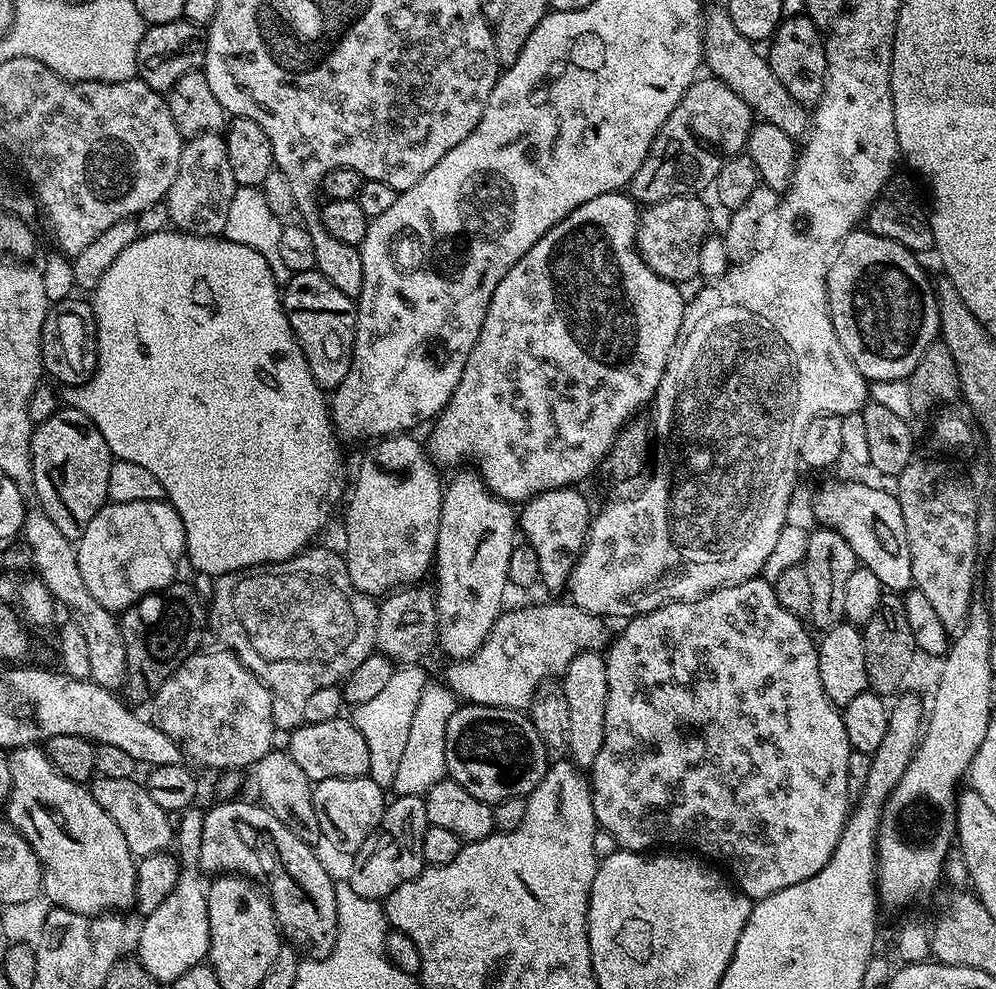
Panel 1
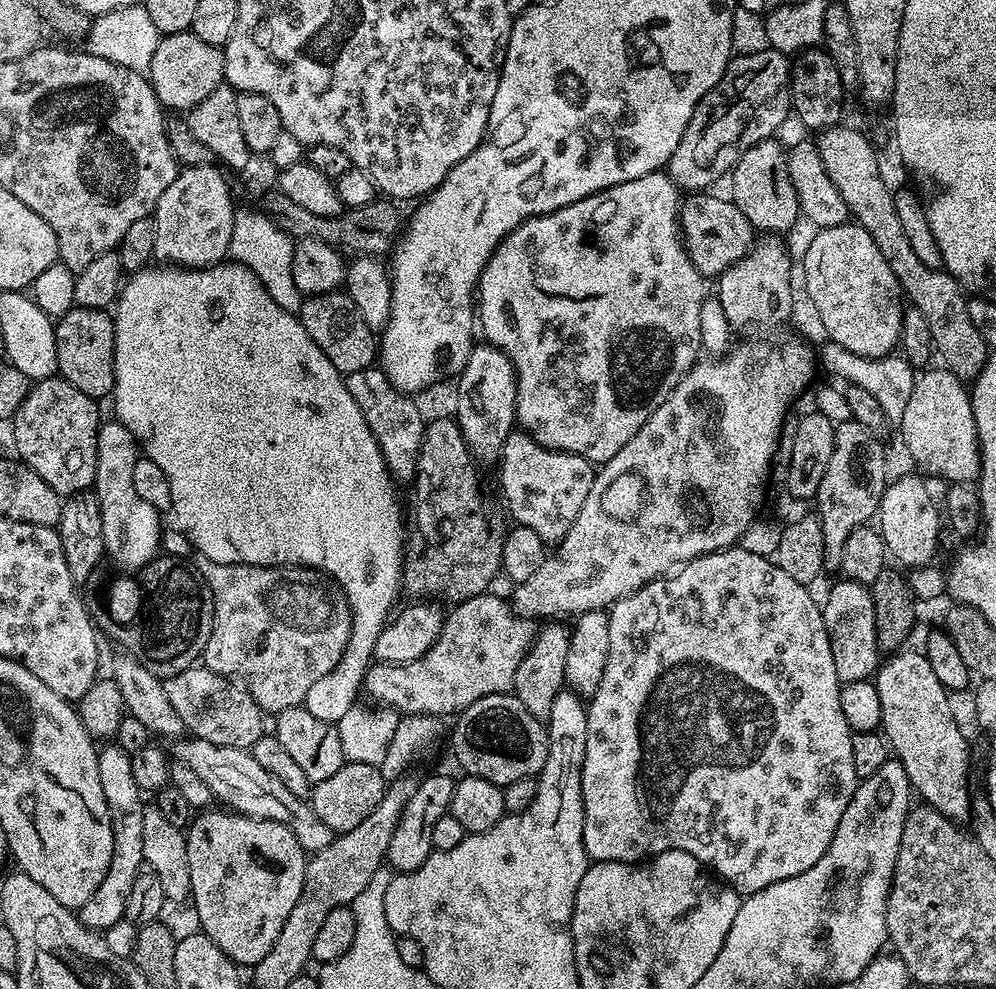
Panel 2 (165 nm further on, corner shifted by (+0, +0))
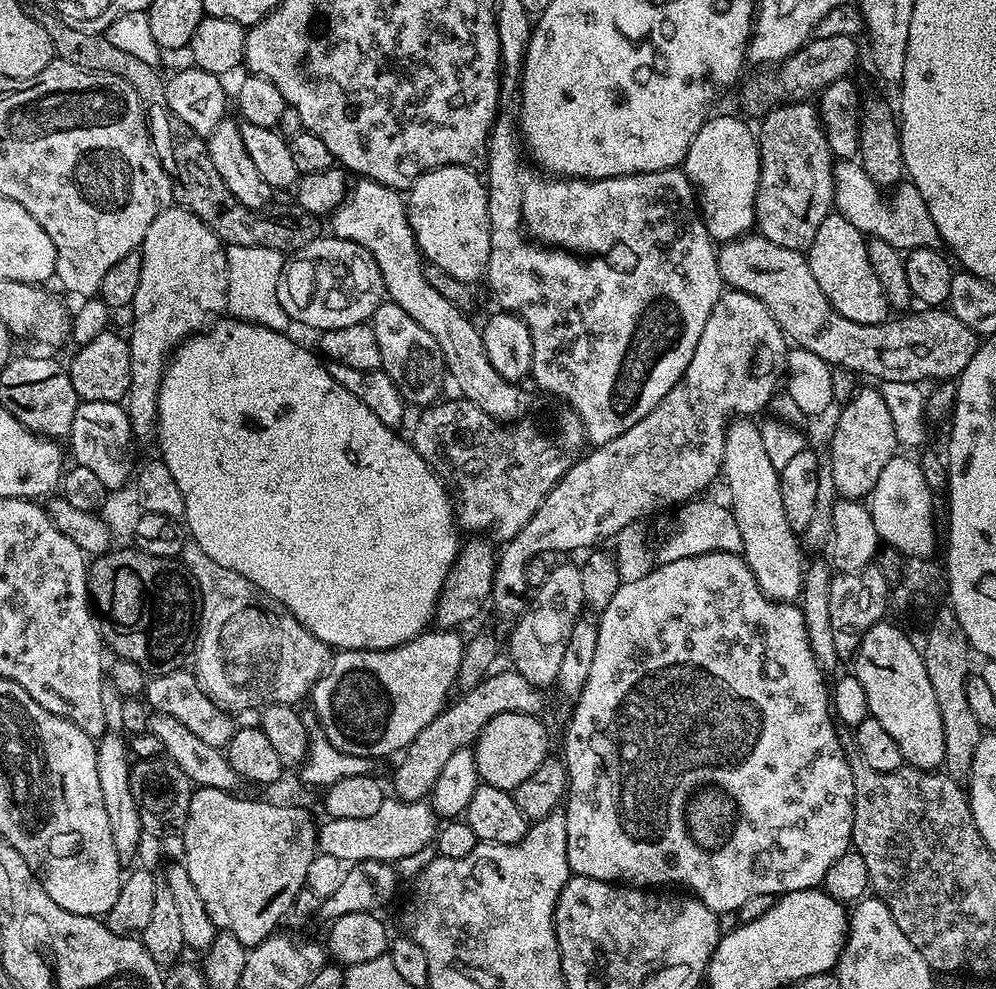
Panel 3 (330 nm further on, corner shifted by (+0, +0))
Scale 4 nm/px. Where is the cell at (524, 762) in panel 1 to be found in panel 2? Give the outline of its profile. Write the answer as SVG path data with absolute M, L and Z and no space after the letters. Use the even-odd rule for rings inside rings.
M490 694L486 698L478 698L469 708L455 717L456 725L452 728L452 752L463 771L470 776L486 778L486 782L498 785L518 782L518 778L539 777L548 757L548 729L534 714L528 712L526 706L515 694Z

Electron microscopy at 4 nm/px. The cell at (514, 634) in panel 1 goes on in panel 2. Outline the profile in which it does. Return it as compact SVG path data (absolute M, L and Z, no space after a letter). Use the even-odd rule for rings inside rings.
M493 594L475 596L455 605L445 615L444 629L440 636L430 646L430 650L422 658L411 660L409 664L386 664L376 662L369 667L364 676L363 691L369 692L377 705L395 709L400 714L428 715L437 718L455 717L466 711L478 698L486 698L490 694L507 693L512 688L514 674L528 653L528 647L538 631L537 625L531 619L518 616L512 611L512 605L507 599L499 600Z

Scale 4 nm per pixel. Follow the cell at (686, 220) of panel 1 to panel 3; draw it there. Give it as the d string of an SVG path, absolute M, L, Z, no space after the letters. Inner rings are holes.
M745 234L739 240L729 240L719 245L716 253L720 279L729 289L745 292L758 298L770 310L774 322L784 331L785 337L795 347L818 354L826 363L855 372L857 377L873 376L876 382L910 382L920 384L924 380L948 382L958 378L966 370L966 362L974 358L978 347L978 335L965 323L960 322L954 313L940 306L924 306L917 316L900 314L883 320L880 324L850 322L842 318L838 310L822 294L822 286L810 274L808 257L803 251L795 252L786 246L777 246L759 234Z

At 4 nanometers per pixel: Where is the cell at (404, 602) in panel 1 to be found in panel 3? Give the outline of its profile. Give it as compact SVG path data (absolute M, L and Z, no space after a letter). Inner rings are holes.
M463 398L455 399L441 399L435 404L427 405L412 428L410 443L447 487L459 527L463 531L465 528L468 534L484 534L489 528L497 541L514 538L514 534L518 534L522 526L530 522L530 518L534 518L546 494L550 494L554 485L567 474L570 466L585 451L584 424L575 410L563 402L557 403L557 408L552 408L549 412L533 411L507 424L490 418L490 414L486 414L486 410L478 410L474 402Z

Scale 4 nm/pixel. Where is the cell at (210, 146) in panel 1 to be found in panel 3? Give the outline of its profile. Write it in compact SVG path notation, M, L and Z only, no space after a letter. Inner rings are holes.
M169 206L150 222L146 238L140 245L142 278L138 281L138 294L134 294L130 305L132 312L132 336L127 337L132 369L130 390L126 397L128 417L132 423L132 435L137 441L151 437L156 431L158 390L164 377L164 369L174 349L183 344L189 336L197 335L216 323L225 315L228 307L228 267L225 245L216 237L214 230L202 222L189 208Z

